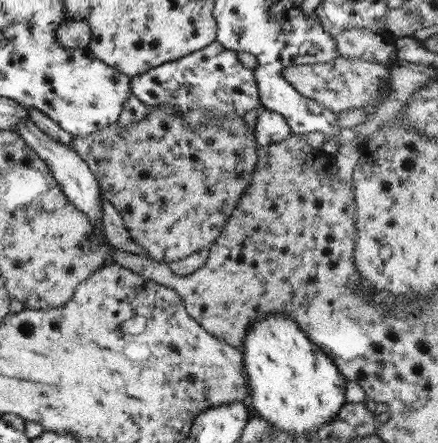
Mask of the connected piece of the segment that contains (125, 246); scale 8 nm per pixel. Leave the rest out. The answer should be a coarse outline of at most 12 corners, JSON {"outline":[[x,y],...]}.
{"outline":[[101,194],[104,234],[110,247],[136,255],[132,241],[118,211]]}

